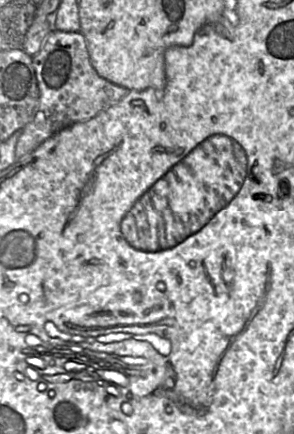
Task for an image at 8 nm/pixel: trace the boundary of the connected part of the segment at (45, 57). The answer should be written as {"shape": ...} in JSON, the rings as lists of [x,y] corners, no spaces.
{"shape":[[[51,32],[42,49],[33,56],[33,66],[40,94],[39,108],[33,121],[22,130],[17,142],[17,161],[60,130],[115,105],[130,91],[97,74],[90,62],[86,39],[81,32]]]}

